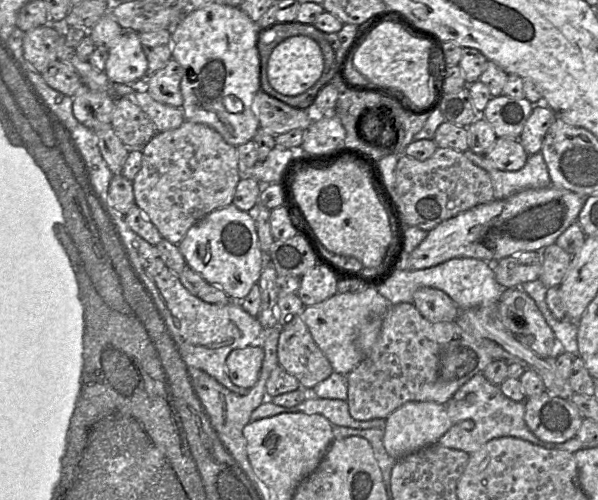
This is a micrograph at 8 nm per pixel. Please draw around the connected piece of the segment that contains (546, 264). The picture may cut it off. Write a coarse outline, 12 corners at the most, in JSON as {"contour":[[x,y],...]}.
{"contour":[[556,243],[541,252],[539,279],[559,287],[572,256]]}

